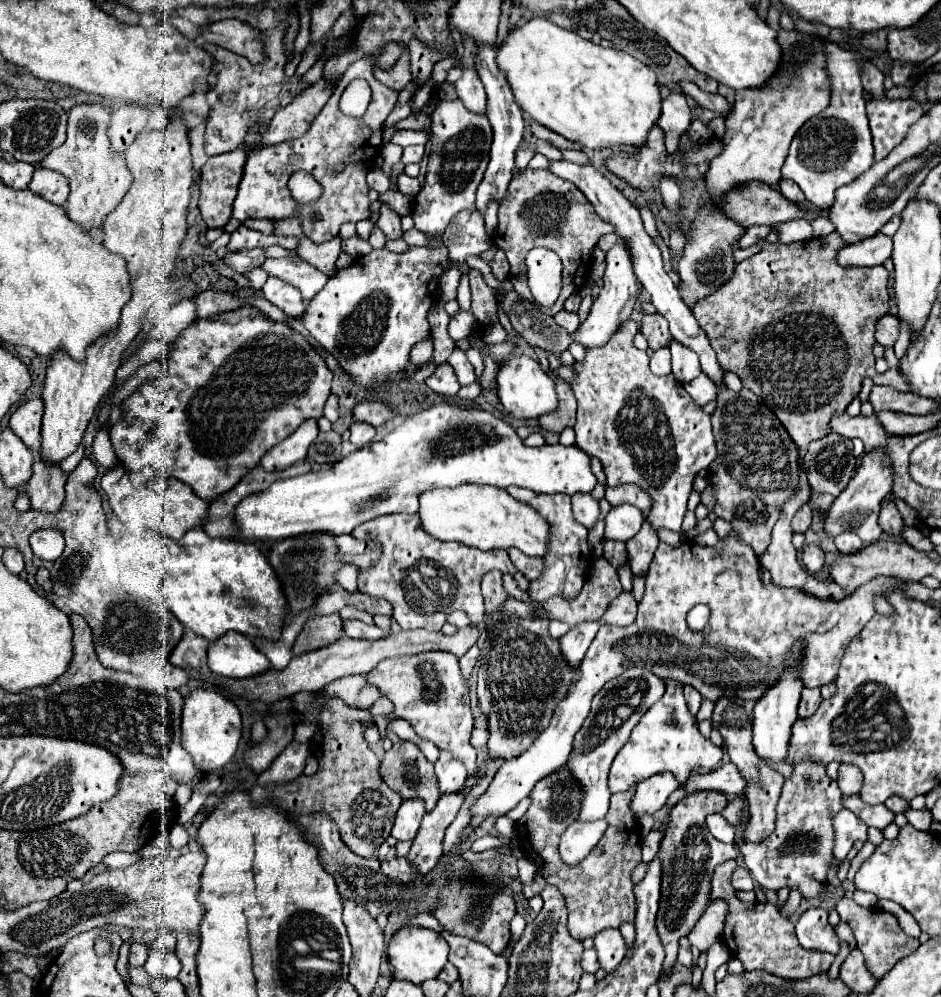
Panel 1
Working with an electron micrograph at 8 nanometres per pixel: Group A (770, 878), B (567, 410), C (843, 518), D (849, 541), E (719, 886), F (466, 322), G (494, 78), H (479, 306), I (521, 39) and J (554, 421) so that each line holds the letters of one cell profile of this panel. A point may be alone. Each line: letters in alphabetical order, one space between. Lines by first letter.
A
B J
C
D
E
F
G
H
I

